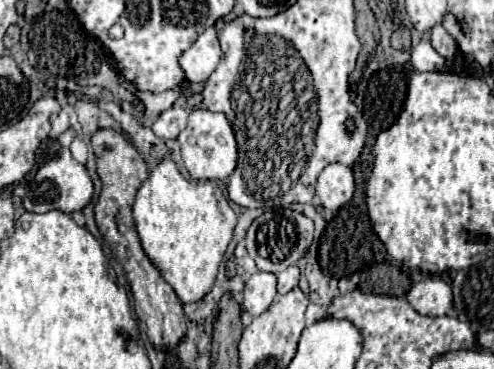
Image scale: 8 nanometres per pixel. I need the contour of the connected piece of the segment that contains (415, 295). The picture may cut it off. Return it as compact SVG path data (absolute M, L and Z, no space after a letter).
M426 279L412 285L406 299L418 313L428 317L446 315L452 309L452 289L442 279Z

